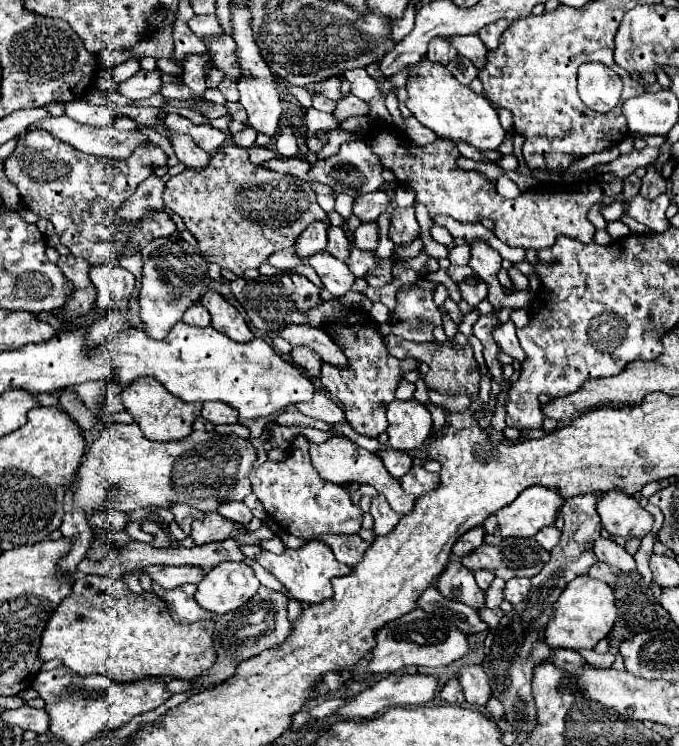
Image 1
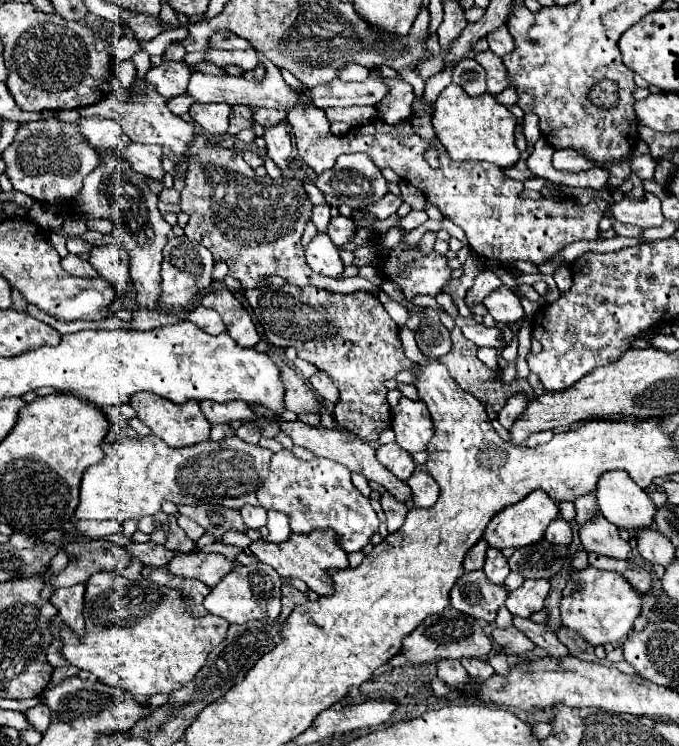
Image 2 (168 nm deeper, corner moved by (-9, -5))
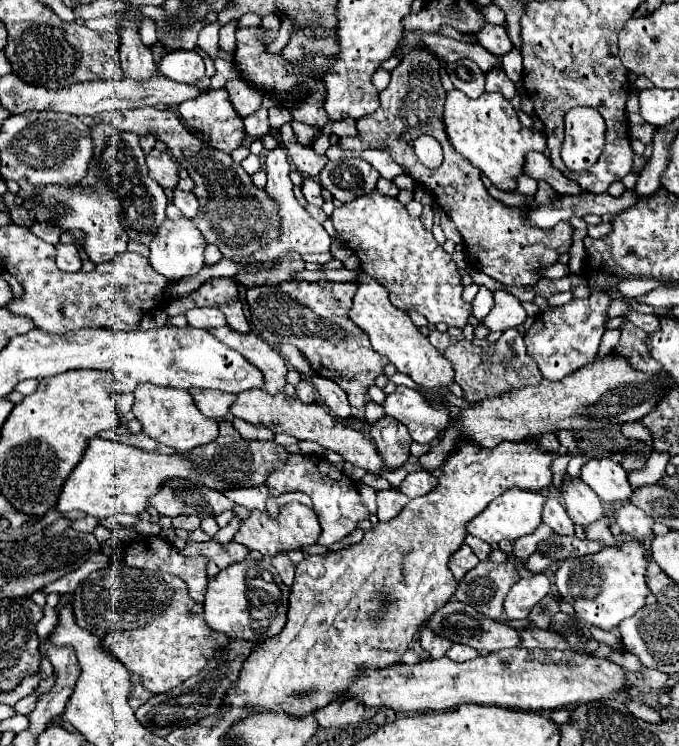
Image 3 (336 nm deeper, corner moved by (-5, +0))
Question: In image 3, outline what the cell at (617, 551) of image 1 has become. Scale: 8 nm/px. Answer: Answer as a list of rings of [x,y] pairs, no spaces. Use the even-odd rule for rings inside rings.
[[[565,476],[563,500],[565,500],[565,508],[573,524],[579,524],[583,528],[605,516],[605,508],[601,500],[597,500],[595,492],[581,480],[571,482],[569,476]]]

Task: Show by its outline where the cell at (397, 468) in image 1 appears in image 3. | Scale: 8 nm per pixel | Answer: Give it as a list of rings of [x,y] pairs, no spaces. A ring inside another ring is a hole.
[[[385,416],[379,422],[375,422],[371,426],[371,438],[389,470],[397,470],[407,462],[409,446],[413,440],[407,428],[403,424],[397,424],[397,420]]]

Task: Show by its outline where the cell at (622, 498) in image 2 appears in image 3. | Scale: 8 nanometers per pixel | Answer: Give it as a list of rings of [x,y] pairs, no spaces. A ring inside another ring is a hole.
[[[591,458],[581,468],[581,480],[591,486],[591,490],[603,500],[603,502],[615,502],[615,500],[629,500],[635,492],[635,488],[627,480],[627,472],[613,462],[611,458]]]

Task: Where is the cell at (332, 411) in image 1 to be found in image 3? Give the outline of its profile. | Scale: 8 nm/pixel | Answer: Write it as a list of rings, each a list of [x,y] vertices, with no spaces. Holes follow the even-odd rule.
[[[229,326],[213,328],[211,332],[217,340],[221,340],[229,348],[235,348],[237,352],[241,352],[251,364],[255,364],[263,372],[265,390],[271,396],[285,392],[289,368],[285,364],[285,358],[273,346],[269,346],[265,340],[261,340],[253,332],[239,334],[239,332],[233,332],[233,328],[229,328]]]

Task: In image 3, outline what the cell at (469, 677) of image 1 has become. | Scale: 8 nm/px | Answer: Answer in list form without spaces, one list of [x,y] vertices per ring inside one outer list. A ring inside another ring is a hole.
[[[453,644],[451,650],[447,652],[447,656],[455,662],[467,662],[467,660],[473,660],[479,656],[479,652],[475,648],[469,648],[469,646],[461,646],[461,644]]]

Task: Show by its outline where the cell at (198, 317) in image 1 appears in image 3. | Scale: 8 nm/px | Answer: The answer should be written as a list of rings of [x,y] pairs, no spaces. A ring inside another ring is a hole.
[[[193,308],[185,316],[187,316],[189,324],[195,328],[207,328],[209,330],[209,328],[219,328],[219,326],[227,324],[225,314],[219,308]]]

